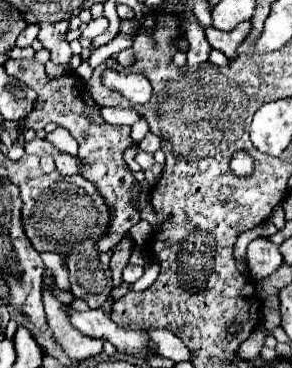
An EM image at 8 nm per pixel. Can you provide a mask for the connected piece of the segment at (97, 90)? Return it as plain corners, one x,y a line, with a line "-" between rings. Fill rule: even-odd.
106,61
94,69
92,79
88,81
88,91
90,91
92,99
94,99
98,105
102,105
102,107
116,107
116,105
126,107
126,99
120,97
120,93
110,91
110,89
106,89
106,87
100,83
100,75
102,75
104,69
106,69

